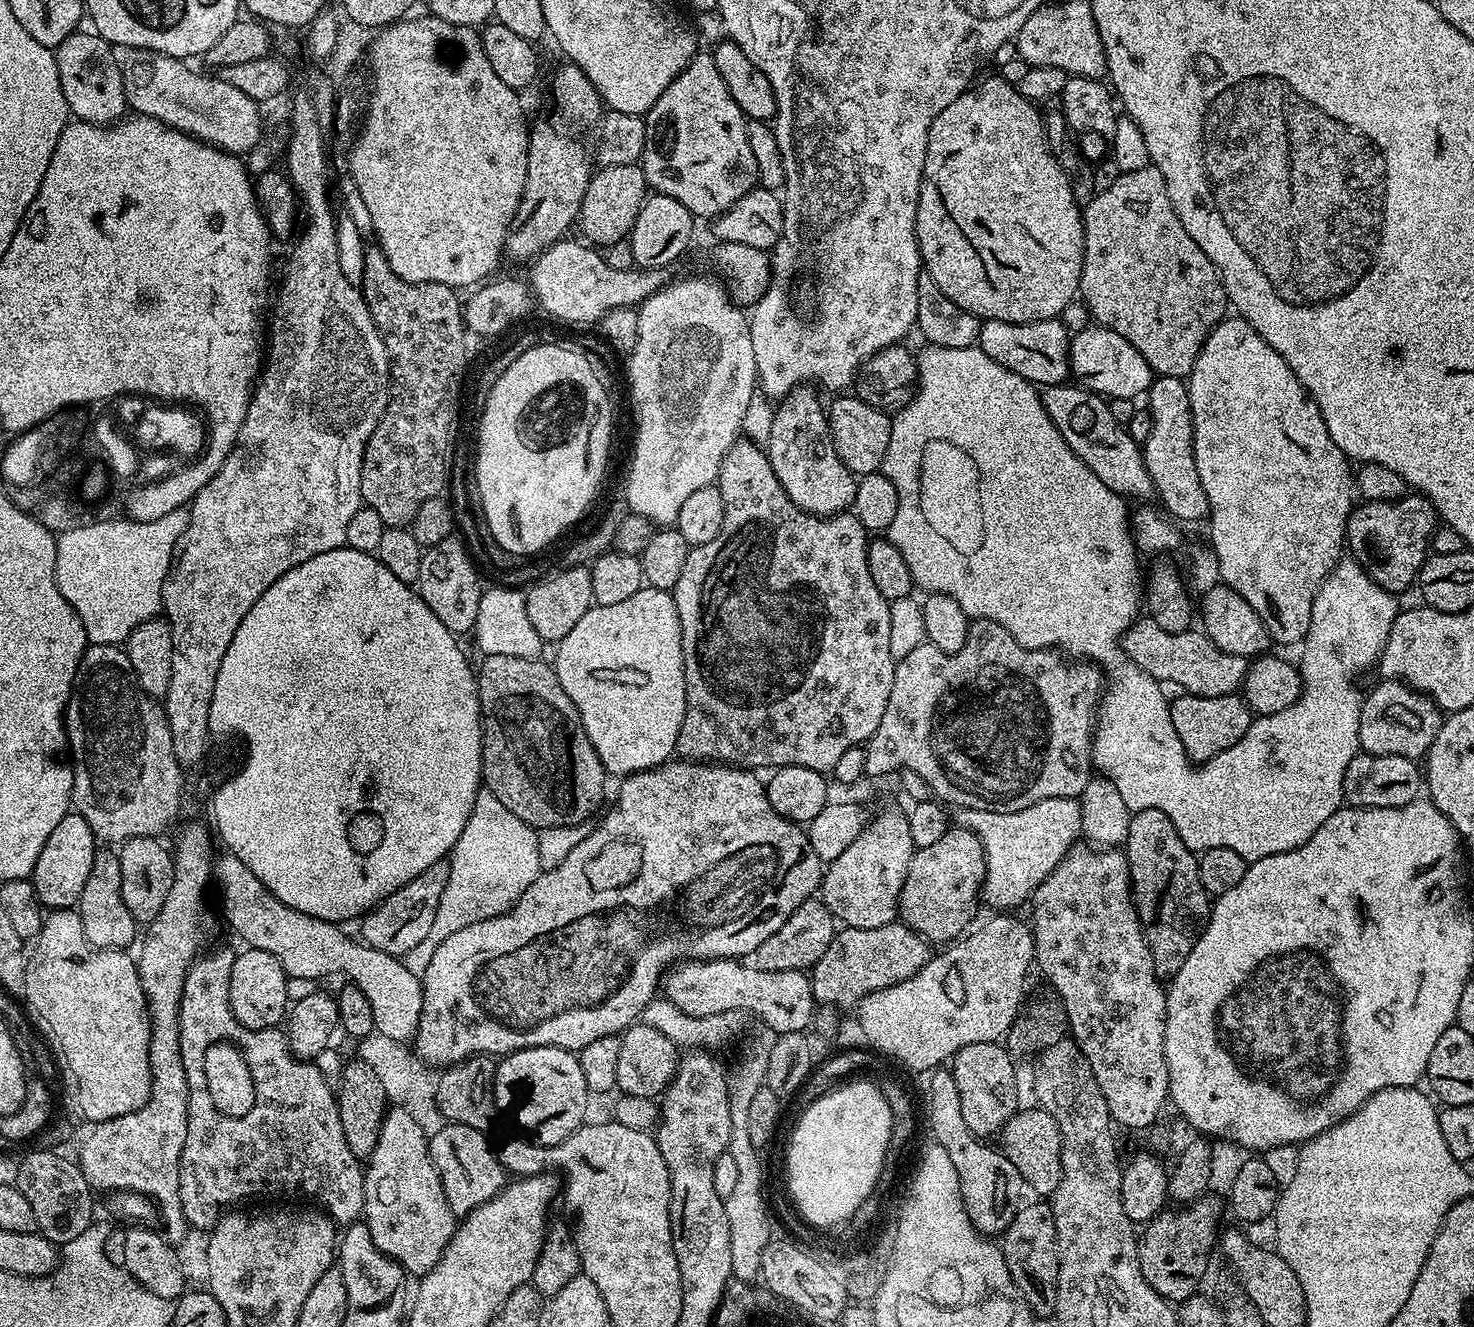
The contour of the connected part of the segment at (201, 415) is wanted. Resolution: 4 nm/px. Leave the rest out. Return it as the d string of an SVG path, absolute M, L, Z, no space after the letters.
M190 398L188 402L180 400L176 406L158 406L132 430L136 438L134 454L146 454L152 476L148 476L148 485L166 482L171 475L185 477L197 474L201 464L213 453L216 442L212 436L206 436L202 420L208 416L208 407L203 401Z

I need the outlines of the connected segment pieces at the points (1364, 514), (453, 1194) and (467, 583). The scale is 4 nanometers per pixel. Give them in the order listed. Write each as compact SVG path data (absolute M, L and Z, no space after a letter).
M1409 494L1400 500L1364 500L1352 509L1346 522L1346 548L1378 586L1401 594L1417 583L1420 568L1430 555L1438 517L1427 498Z
M451 1122L441 1125L436 1133L431 1133L428 1153L438 1170L438 1178L442 1182L446 1202L450 1202L450 1210L458 1218L463 1218L503 1190L506 1173L500 1164L499 1155L488 1145L488 1140L484 1137L487 1135L481 1129Z
M449 538L438 542L438 546L424 549L422 570L418 570L415 587L420 597L434 610L438 622L453 634L471 633L476 627L478 606L485 589L480 585L480 576L463 539Z

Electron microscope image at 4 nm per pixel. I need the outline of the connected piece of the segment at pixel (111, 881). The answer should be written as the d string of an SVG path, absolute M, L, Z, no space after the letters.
M101 847L94 854L94 866L90 866L90 878L86 878L86 886L82 886L78 905L82 918L82 930L86 930L86 938L92 943L93 948L128 950L131 949L132 943L133 945L137 943L138 922L132 917L130 910L126 910L126 902L122 902L121 890L120 857L111 847Z

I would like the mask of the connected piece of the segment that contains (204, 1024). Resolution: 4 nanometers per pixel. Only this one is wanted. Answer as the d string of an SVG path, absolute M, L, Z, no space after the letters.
M228 948L207 952L190 966L180 995L180 1057L188 1083L186 1142L178 1170L182 1214L191 1227L211 1230L225 1210L251 1196L316 1196L316 1204L337 1225L357 1223L364 1210L364 1168L361 1157L346 1146L333 1085L328 1085L315 1063L292 1055L288 1037L279 1027L248 1028L248 1034L254 1036L242 1044L242 1050L232 1042L210 1048L210 1024L238 1022L230 1010L230 970L236 952Z

